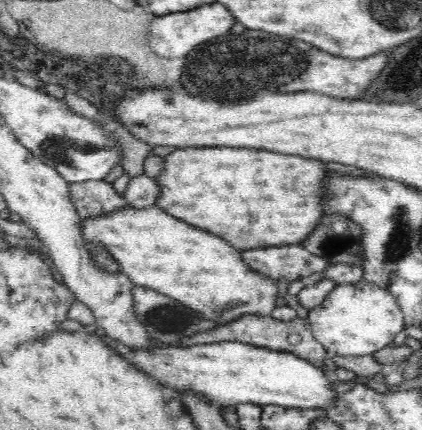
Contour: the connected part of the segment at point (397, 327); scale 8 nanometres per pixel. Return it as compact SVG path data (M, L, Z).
M366 279L334 286L321 305L309 310L307 320L314 337L327 349L327 353L354 358L372 356L405 327L405 315L397 300L387 290Z

